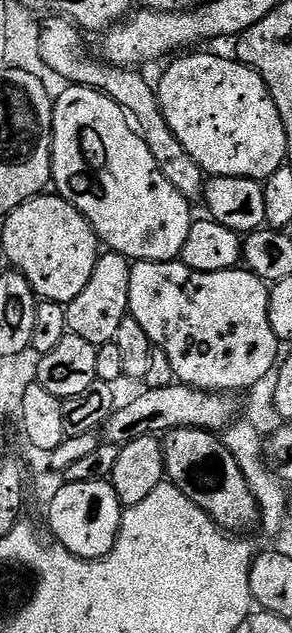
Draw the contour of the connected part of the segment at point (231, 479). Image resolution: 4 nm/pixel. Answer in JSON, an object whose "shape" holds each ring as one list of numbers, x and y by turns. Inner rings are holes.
{"shape":[[179,427,163,436,162,450,167,482,174,484,187,499,194,501,194,505,205,511,218,526,229,533,248,533,244,531,261,522,262,512,256,506,256,498,250,489,248,479,219,434,203,431,201,427]]}

